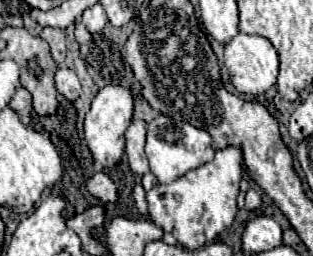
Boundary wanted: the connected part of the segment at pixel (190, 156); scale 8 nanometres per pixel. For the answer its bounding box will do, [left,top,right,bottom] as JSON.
[145,114,213,184]

